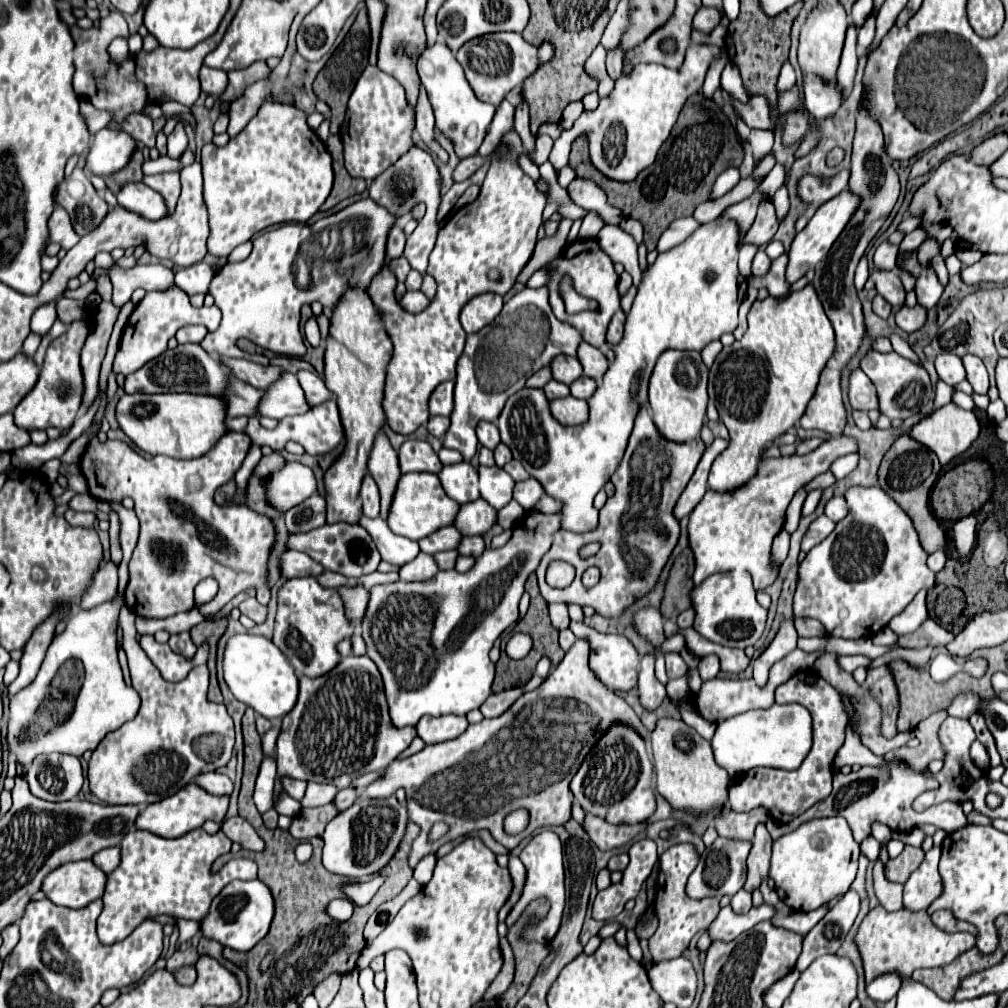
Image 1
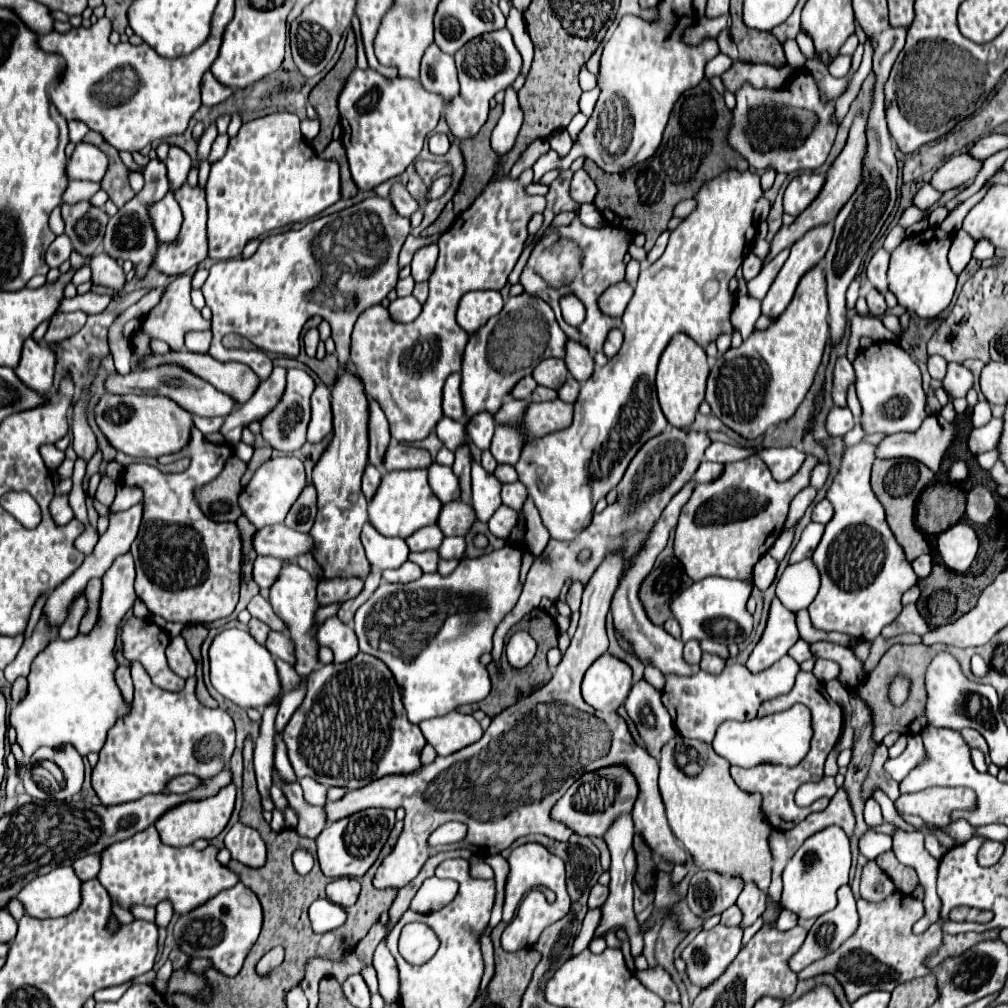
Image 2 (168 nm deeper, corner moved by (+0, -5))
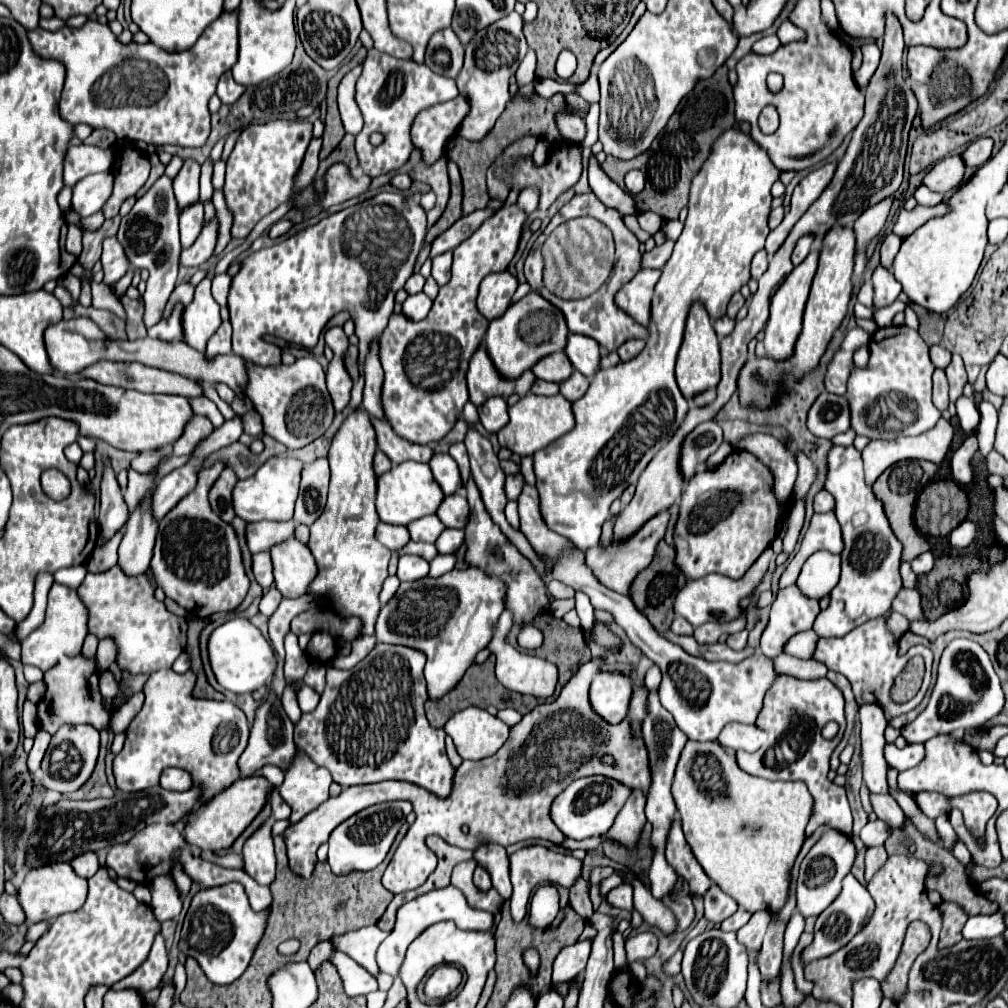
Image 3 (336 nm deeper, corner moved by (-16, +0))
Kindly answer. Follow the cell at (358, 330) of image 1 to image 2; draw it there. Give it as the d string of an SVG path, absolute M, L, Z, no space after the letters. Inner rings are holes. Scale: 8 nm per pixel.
M342 371L332 389L334 429L332 441L312 469L312 483L318 491L318 513L310 529L316 543L316 563L324 571L324 579L366 577L370 563L360 543L362 525L368 521L368 501L360 489L360 479L368 463L368 399L362 381L350 371Z

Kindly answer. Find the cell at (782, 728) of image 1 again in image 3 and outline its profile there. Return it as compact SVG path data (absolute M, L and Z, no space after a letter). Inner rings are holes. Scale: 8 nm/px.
M732 722L724 726L720 732L718 742L724 748L732 750L746 750L746 752L756 752L762 746L762 730L756 724L742 724L742 722Z

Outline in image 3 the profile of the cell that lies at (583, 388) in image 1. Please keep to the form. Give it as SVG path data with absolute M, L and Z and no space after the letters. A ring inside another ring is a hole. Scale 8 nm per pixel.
M576 370L568 380L564 380L564 382L560 384L560 394L562 394L566 400L576 402L578 398L582 398L582 396L586 394L588 386L590 386L590 380Z

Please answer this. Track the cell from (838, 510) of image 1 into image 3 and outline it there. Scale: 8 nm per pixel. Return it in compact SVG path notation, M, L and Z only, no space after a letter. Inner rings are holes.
M826 490L816 494L816 498L814 498L814 510L816 512L832 512L834 510L834 498L832 498L832 494L828 494Z

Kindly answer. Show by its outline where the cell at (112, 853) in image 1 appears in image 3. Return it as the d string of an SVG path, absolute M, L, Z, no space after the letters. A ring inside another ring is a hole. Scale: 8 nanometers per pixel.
M92 852L92 854L82 854L80 858L74 858L72 862L72 868L76 870L76 874L80 874L82 878L90 878L98 872L100 868L100 862L98 862L98 856Z

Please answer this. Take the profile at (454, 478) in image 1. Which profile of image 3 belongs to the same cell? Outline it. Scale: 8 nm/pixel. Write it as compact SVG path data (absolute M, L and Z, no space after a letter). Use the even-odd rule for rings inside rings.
M436 454L430 460L430 468L432 468L432 474L434 474L436 482L440 484L440 488L444 490L446 496L450 496L462 488L460 470L458 470L458 466L450 454Z

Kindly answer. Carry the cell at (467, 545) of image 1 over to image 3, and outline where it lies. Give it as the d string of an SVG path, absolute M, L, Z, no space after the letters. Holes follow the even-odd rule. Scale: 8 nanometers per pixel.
M446 528L444 534L440 534L440 538L436 540L436 548L440 550L440 554L452 554L462 544L464 544L464 530L452 530L452 528Z

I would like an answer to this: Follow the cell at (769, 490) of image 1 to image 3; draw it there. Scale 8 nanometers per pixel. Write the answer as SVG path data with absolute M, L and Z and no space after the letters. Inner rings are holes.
M734 450L716 470L698 472L688 482L680 518L674 528L676 564L688 578L704 578L712 572L742 578L756 558L772 546L778 536L778 522L788 512L790 500L780 502L774 494L774 476L754 454Z

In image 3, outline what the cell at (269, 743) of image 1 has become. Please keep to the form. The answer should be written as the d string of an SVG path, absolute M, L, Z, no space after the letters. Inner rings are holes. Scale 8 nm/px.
M302 686L300 688L300 692L298 692L298 704L300 704L302 712L312 712L314 706L318 704L318 700L320 700L320 694L314 688L310 688L310 686Z

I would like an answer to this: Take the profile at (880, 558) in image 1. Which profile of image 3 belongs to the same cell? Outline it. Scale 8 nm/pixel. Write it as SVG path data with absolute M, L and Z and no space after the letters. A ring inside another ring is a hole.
M834 446L828 454L826 490L836 498L836 518L842 526L842 574L836 588L830 592L830 604L814 622L818 636L844 636L850 630L882 618L892 610L892 600L902 590L900 562L902 544L890 528L882 500L864 480L862 454L854 446Z

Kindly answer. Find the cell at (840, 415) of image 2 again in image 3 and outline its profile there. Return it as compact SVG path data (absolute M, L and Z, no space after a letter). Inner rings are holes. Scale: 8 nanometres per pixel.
M822 392L808 412L808 428L818 438L834 438L850 430L850 404L846 396Z

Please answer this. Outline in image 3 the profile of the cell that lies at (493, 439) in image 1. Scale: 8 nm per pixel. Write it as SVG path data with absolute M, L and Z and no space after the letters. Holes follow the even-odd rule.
M490 398L478 408L480 422L488 432L498 432L508 424L508 406L504 398Z

